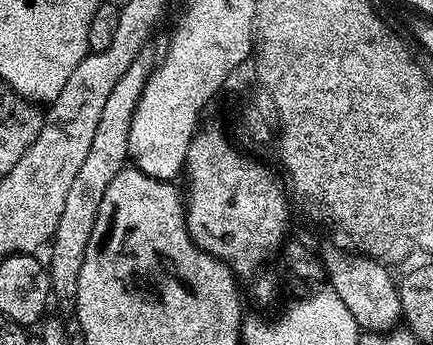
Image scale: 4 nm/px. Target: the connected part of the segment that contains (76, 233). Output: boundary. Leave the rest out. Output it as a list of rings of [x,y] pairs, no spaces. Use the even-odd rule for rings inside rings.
[[[150,40],[145,43],[131,66],[115,83],[103,113],[99,115],[99,125],[95,127],[95,136],[91,140],[91,148],[79,172],[75,172],[75,180],[71,180],[71,188],[67,188],[67,200],[63,200],[63,216],[59,216],[59,224],[51,239],[53,251],[47,259],[49,289],[52,301],[61,305],[65,314],[72,315],[77,308],[79,292],[79,271],[83,268],[83,256],[87,252],[87,240],[91,240],[91,228],[95,224],[95,216],[99,216],[99,204],[103,204],[103,192],[107,192],[107,184],[115,180],[120,170],[126,169],[129,157],[129,137],[131,136],[131,120],[135,116],[135,108],[139,104],[139,96],[143,96],[143,88],[153,74],[153,69],[161,65],[163,57],[162,43]]]

